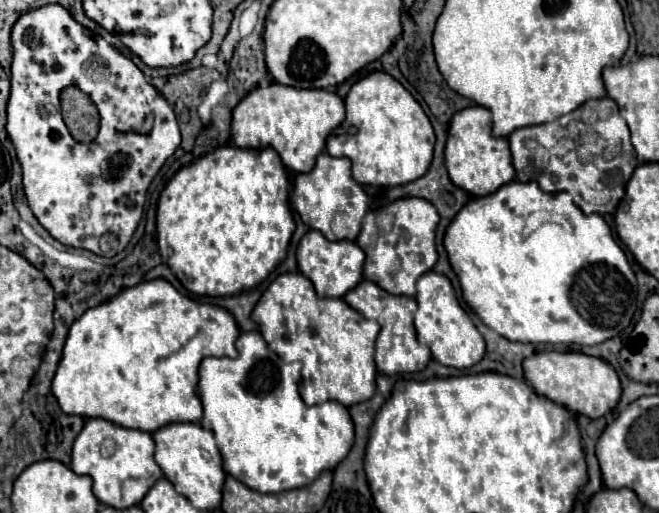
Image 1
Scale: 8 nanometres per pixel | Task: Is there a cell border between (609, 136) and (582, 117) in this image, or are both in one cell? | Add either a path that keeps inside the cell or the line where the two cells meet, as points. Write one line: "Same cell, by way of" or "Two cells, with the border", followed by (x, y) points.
Same cell, by way of (596, 126)

